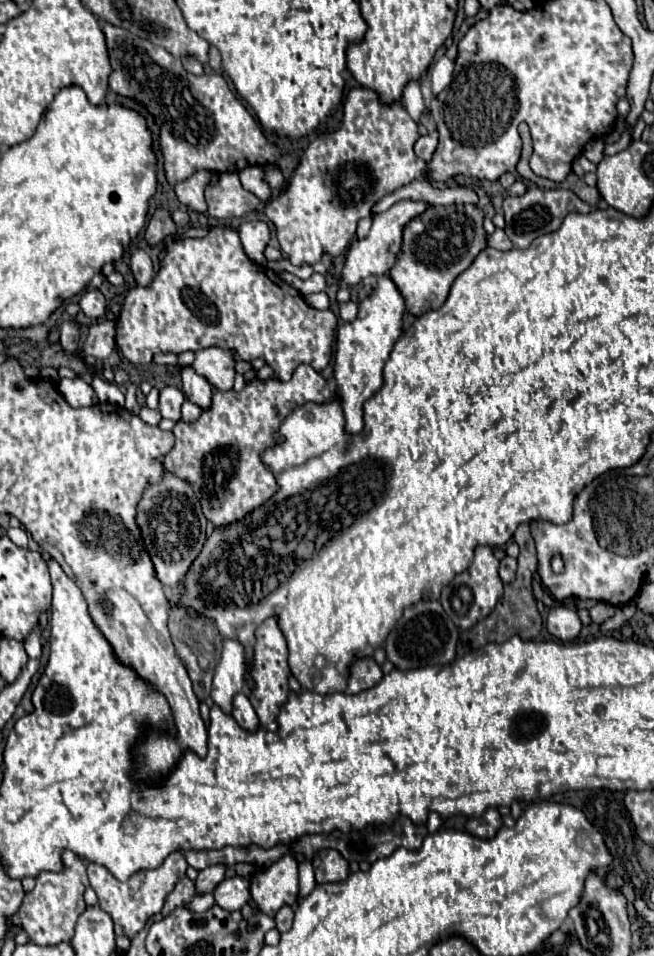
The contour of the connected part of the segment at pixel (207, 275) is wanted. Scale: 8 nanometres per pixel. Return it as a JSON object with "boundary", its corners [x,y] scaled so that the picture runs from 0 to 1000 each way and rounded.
{"boundary":[[[330,237],[309,250],[257,254],[257,265],[245,275],[245,283],[235,294],[220,302],[205,300],[196,304],[177,338],[177,361],[205,382],[223,382],[235,376],[235,371],[254,367],[281,369],[324,361],[355,363],[367,369],[364,376],[385,378],[391,373],[404,373],[407,380],[419,386],[419,394],[440,399],[459,380],[474,380],[483,388],[492,388],[502,382],[508,371],[511,344],[514,329],[505,323],[486,325],[471,321],[459,304],[440,298],[416,281],[398,279],[373,267],[364,244],[358,240]]]}

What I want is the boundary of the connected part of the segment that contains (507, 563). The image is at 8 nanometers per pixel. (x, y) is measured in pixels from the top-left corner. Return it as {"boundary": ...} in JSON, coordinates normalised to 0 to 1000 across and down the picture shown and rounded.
{"boundary":[[[771,583],[765,587],[765,606],[771,610],[780,610],[780,608],[786,608],[786,601],[789,601],[789,585]]]}

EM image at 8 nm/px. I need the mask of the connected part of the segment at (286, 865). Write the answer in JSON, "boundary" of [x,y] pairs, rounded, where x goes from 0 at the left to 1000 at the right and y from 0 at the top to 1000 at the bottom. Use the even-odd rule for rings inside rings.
{"boundary":[[[434,894],[413,907],[391,911],[382,934],[394,951],[413,959],[428,949],[450,947],[456,938],[456,901],[446,894]]]}

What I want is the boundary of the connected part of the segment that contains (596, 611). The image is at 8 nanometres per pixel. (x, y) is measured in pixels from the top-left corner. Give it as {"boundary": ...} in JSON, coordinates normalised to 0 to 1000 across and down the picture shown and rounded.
{"boundary":[[[914,631],[902,637],[902,645],[911,654],[920,654],[924,650],[930,650],[933,645],[939,645],[939,635],[933,631]]]}

